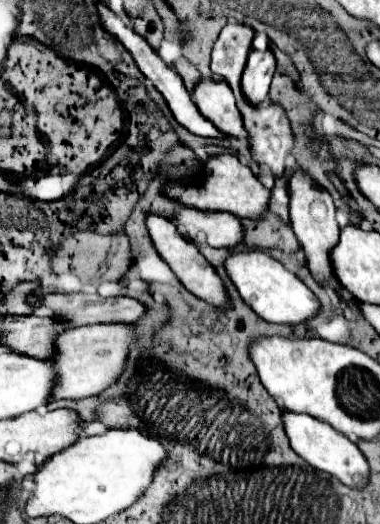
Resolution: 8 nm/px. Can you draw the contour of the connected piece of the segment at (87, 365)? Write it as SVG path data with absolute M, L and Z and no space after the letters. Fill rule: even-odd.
M96 323L82 325L74 329L66 329L58 339L58 357L54 359L58 365L58 385L54 399L84 399L94 397L118 383L122 377L126 363L130 359L130 351L136 335L134 323Z

